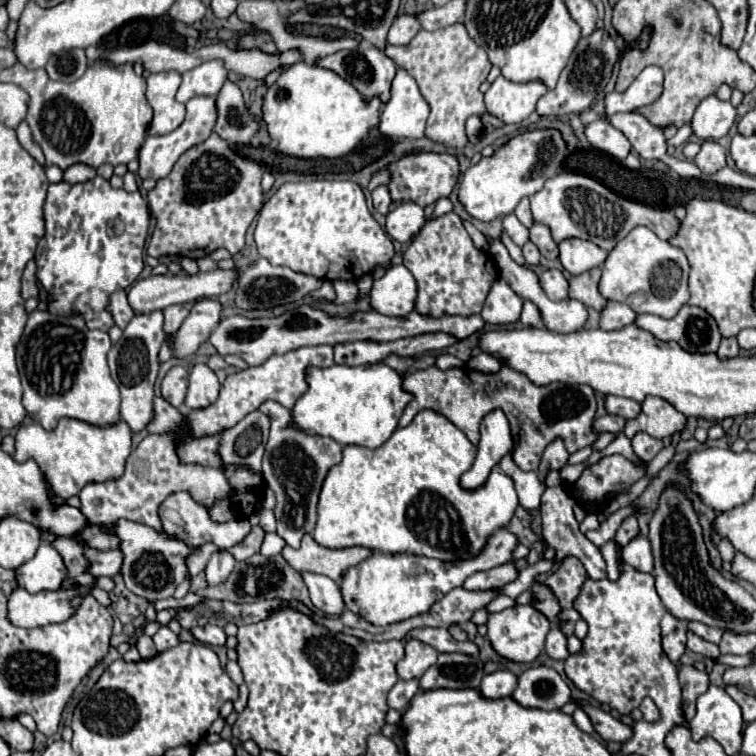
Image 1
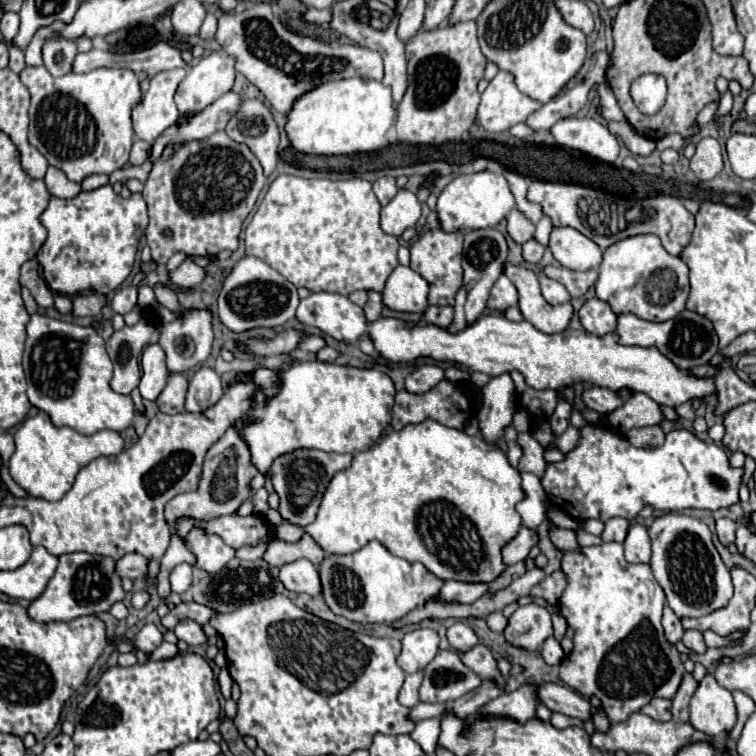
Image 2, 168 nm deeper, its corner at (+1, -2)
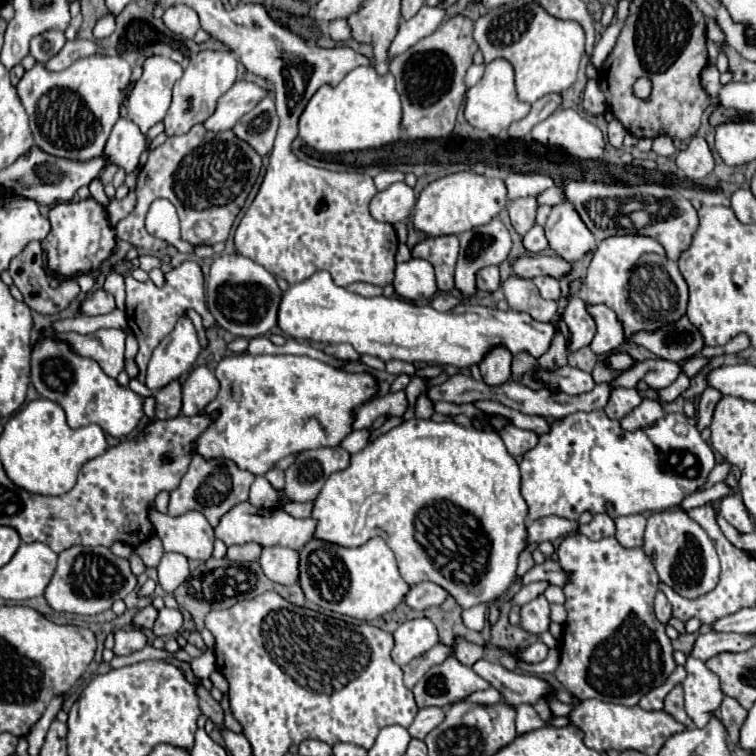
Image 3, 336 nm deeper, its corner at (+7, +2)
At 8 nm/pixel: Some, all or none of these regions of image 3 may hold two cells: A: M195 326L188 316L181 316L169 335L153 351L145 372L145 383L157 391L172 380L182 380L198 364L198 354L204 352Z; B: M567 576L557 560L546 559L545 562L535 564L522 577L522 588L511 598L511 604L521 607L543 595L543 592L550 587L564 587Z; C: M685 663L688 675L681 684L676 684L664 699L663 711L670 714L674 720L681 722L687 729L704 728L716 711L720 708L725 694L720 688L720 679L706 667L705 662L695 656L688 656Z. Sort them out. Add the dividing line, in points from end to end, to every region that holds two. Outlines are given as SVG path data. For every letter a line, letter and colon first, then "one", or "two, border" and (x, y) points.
A: one
B: two, border (550, 584), (544, 580), (538, 580), (531, 581), (523, 586)
C: two, border (681, 684), (684, 710), (695, 726)

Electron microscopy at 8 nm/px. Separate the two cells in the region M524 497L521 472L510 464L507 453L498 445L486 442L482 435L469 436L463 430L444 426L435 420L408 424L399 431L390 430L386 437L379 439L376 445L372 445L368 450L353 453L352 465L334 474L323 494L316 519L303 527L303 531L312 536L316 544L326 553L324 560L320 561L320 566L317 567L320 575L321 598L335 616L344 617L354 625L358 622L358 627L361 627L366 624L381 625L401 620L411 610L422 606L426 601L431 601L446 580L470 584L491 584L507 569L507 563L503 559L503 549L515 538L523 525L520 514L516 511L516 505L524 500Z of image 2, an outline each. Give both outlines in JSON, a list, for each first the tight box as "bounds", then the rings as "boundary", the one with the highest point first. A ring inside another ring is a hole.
[{"bounds":[303,420,524,585],"boundary":[[[423,420],[399,431],[390,430],[368,450],[353,453],[352,465],[334,474],[316,519],[303,531],[326,554],[351,554],[376,540],[392,555],[420,562],[436,579],[488,585],[507,569],[503,549],[523,525],[516,505],[524,497],[521,472],[510,464],[507,453],[498,445],[489,444],[482,435],[469,436],[435,420]]]},{"bounds":[317,540,444,627],"boundary":[[[376,540],[351,554],[326,554],[324,560],[320,561],[317,571],[320,575],[321,598],[326,606],[335,616],[344,617],[354,625],[358,622],[358,627],[366,624],[394,623],[396,620],[401,620],[411,610],[422,606],[426,601],[431,601],[431,598],[444,585],[443,580],[436,579],[436,576],[428,572],[420,562],[409,562],[405,558],[392,555],[384,544]]]}]

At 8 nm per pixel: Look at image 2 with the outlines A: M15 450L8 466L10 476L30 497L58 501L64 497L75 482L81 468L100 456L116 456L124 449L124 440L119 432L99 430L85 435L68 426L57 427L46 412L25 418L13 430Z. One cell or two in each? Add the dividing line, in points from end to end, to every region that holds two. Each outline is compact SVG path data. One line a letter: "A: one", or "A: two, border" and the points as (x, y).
A: one

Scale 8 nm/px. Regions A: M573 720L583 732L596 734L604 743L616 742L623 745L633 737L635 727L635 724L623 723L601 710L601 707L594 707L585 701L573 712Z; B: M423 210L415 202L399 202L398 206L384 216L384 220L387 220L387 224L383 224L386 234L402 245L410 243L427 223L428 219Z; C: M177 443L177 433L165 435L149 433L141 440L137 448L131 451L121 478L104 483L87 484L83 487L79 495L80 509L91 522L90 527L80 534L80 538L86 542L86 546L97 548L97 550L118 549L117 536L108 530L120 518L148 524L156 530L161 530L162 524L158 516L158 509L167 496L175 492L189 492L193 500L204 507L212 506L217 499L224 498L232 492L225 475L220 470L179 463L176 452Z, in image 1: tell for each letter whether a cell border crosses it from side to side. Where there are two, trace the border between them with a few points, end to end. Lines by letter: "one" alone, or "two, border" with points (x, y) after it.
A: two, border (579, 706), (590, 719), (595, 733)
B: one
C: one

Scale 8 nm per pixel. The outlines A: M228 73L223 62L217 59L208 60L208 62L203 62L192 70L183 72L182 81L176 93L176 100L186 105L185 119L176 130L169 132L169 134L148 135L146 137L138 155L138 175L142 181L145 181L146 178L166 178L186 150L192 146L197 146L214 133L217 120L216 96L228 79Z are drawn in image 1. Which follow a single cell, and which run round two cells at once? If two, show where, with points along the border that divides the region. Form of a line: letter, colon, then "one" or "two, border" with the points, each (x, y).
A: two, border (215, 97), (204, 94), (196, 95), (184, 103)

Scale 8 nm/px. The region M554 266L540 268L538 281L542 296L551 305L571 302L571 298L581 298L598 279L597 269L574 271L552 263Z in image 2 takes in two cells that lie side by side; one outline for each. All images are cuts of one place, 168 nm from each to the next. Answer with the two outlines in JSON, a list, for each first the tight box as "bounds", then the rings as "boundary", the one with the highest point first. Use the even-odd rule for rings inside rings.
[{"bounds":[539,263,598,298],"boundary":[[[552,263],[554,266],[546,266],[540,268],[539,272],[552,278],[556,282],[560,282],[566,287],[570,293],[571,298],[581,298],[587,293],[590,287],[594,286],[598,279],[597,269],[590,269],[585,271],[574,271],[569,268],[563,268],[561,265]]]},{"bounds":[538,272,571,305],"boundary":[[[538,272],[538,281],[540,283],[540,289],[542,296],[544,296],[546,302],[551,305],[559,305],[565,302],[571,302],[571,296],[566,287],[552,278],[547,278],[544,274]]]}]

